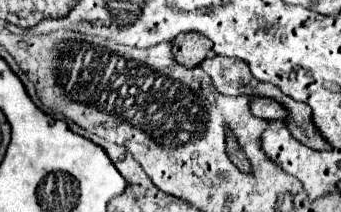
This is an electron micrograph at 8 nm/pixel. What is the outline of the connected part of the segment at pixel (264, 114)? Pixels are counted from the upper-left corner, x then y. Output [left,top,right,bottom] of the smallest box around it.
[250,97,286,121]

